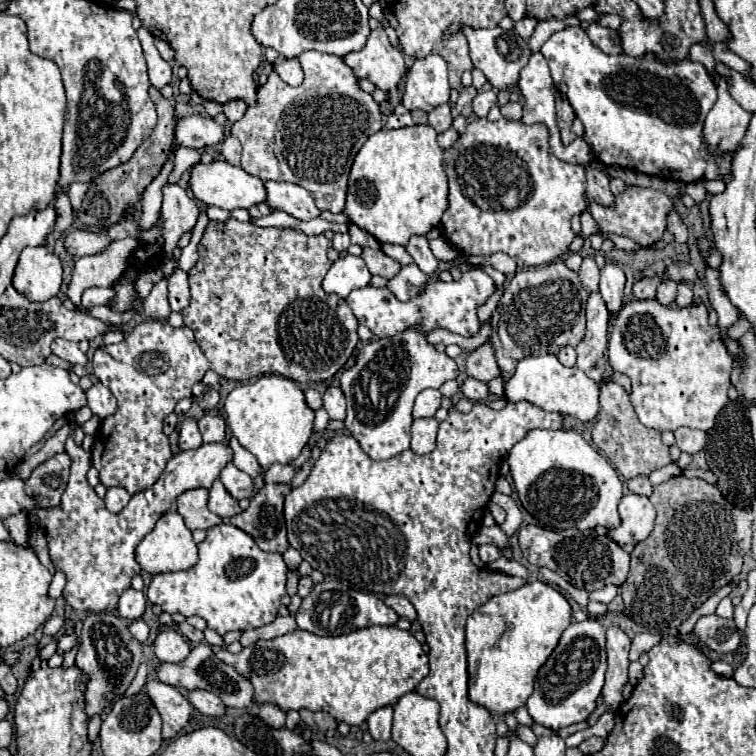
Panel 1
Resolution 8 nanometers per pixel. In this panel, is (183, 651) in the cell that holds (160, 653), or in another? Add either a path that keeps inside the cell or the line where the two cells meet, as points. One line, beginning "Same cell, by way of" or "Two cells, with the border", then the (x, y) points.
Same cell, by way of (171, 656)

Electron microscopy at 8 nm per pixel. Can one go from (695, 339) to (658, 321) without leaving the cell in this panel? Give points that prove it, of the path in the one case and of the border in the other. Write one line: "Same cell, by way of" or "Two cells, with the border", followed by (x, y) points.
Same cell, by way of (682, 335), (677, 319)

